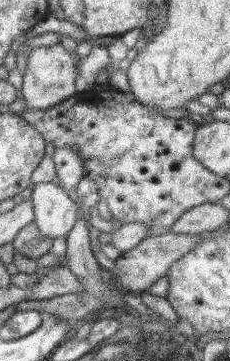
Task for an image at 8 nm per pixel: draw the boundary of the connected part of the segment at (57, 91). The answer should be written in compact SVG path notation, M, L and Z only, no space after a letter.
M60 43L52 46L31 49L26 58L26 67L21 84L22 97L27 108L47 109L61 100L72 96L75 90L78 59L74 53L68 52Z

